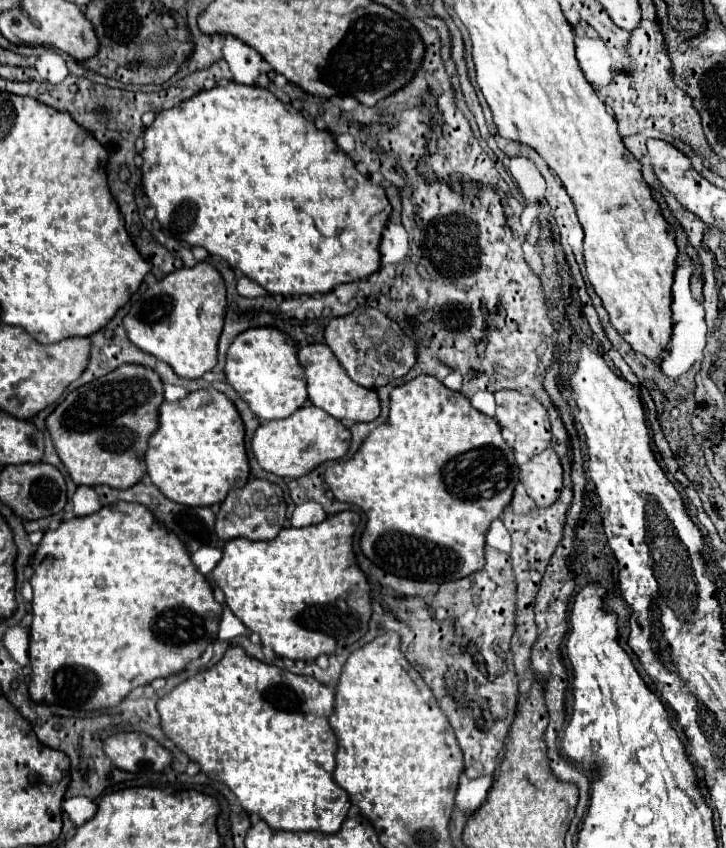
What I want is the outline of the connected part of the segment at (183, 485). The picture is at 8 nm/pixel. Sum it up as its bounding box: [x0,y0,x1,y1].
[145,388,249,506]

